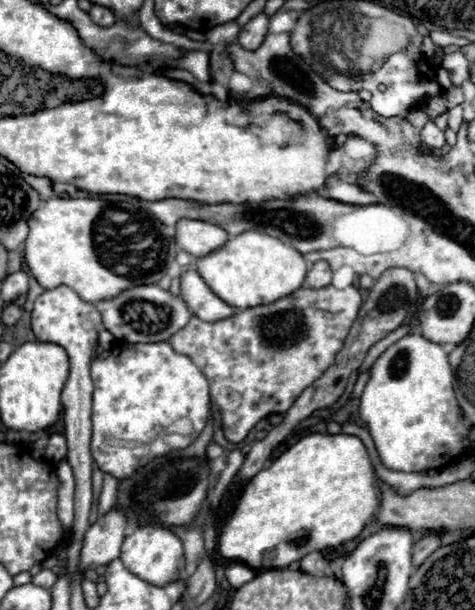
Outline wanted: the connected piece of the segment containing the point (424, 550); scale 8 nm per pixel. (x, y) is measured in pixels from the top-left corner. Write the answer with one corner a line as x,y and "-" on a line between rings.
431,530
429,534
425,534
425,536
415,544
415,548
413,548
413,564
415,564
415,566
423,564
423,560
425,560
431,552
435,552
435,548
439,548
439,544
441,544
441,532

